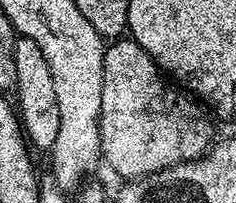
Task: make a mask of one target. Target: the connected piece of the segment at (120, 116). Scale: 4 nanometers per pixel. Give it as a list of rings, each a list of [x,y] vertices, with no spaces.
[[[118,39],[106,45],[104,87],[100,95],[98,126],[105,164],[107,161],[122,179],[149,177],[152,173],[167,169],[169,165],[185,165],[186,162],[196,161],[203,156],[212,145],[211,118],[206,118],[197,107],[199,108],[195,98],[171,84],[156,62],[144,51],[144,47],[140,47],[133,39]]]

